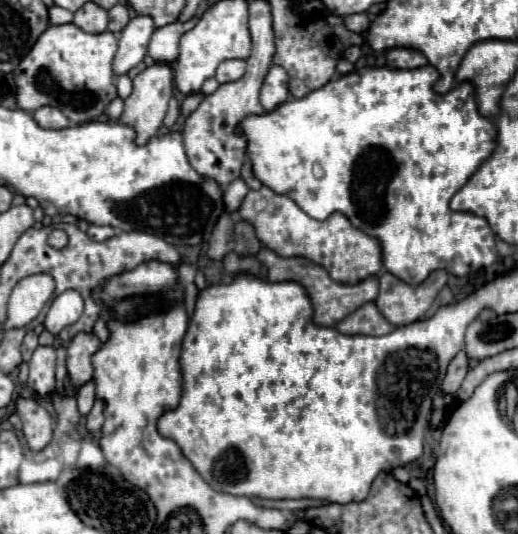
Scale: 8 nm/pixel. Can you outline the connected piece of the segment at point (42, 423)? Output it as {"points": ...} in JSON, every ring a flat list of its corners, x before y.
{"points":[[19,398,17,414,23,422,23,434,25,434,29,448,33,452,39,452,45,446,49,446,49,442,53,438,53,420,51,420,49,412,43,406,39,406,35,400]]}

